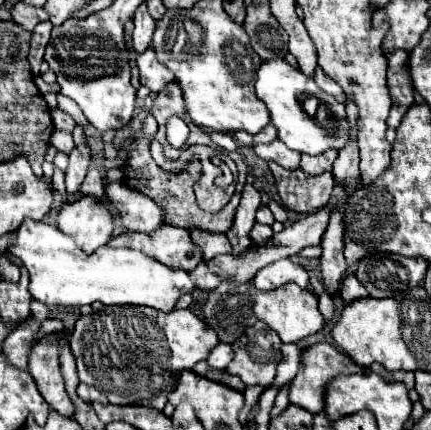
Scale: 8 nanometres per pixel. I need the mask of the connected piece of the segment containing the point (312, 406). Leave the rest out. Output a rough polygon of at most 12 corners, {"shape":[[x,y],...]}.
{"shape":[[318,342],[302,350],[288,402],[318,414],[328,380],[365,373],[338,348]]}

